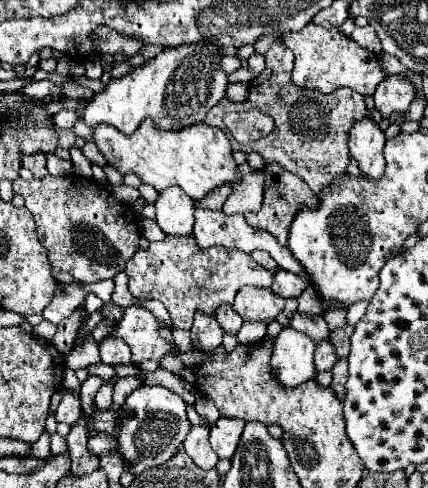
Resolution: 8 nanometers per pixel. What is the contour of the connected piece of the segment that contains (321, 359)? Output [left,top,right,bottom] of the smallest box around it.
[315,339,337,371]

